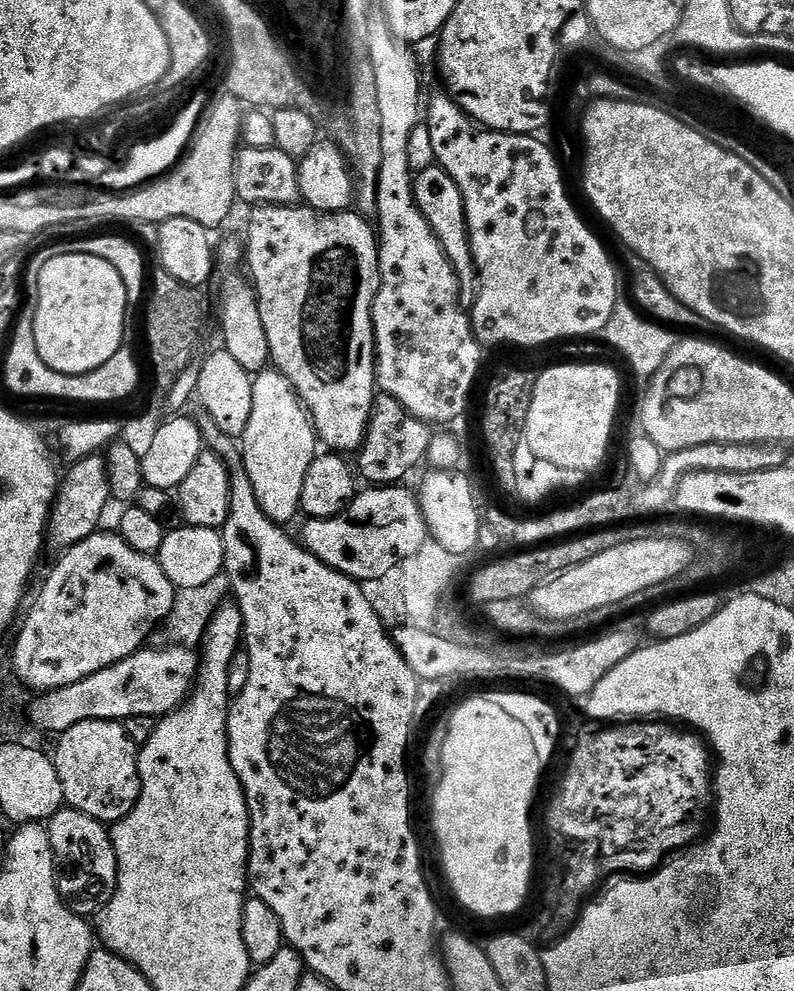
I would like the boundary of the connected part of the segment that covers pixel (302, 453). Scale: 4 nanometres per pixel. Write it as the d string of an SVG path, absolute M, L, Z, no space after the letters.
M280 372L255 373L252 389L254 406L250 406L250 422L242 437L244 469L254 486L260 509L275 524L288 526L296 512L298 516L301 511L302 482L306 482L306 470L310 470L318 455L316 427L299 394Z

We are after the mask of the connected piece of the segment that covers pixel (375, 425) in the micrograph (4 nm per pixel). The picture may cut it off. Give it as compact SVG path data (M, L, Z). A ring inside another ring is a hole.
M379 393L372 405L371 422L361 444L356 466L365 483L374 486L392 486L401 483L428 455L433 431L423 420L409 416L405 408L389 395Z

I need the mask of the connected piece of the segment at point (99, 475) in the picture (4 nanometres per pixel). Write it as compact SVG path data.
M103 455L84 457L73 463L62 476L62 483L56 494L56 502L52 506L50 527L47 539L52 540L60 550L73 548L78 542L92 535L101 527L100 519L110 505L112 491L108 485L108 462Z

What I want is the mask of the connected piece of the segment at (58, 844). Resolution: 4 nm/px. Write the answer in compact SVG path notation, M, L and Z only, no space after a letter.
M67 806L56 812L46 827L59 868L58 887L64 903L85 918L103 913L116 889L116 855L109 829L93 816Z

